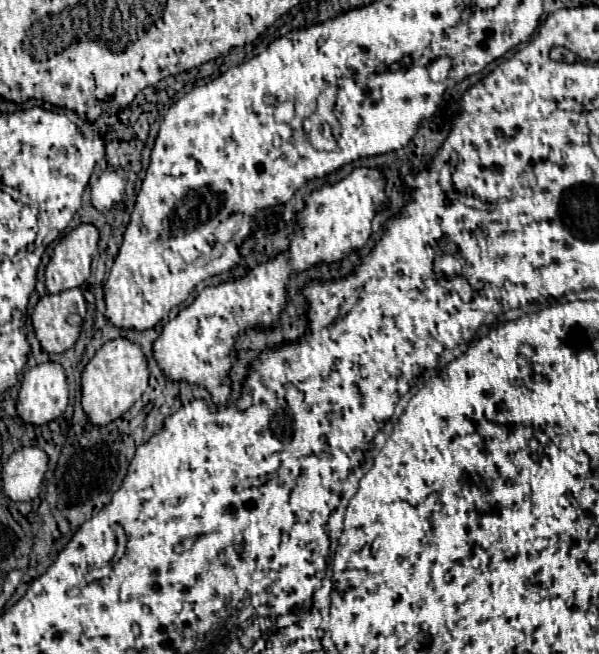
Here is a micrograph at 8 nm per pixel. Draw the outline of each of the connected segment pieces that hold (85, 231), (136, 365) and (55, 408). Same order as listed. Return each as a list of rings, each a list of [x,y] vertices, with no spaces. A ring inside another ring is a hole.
[[[78,225],[54,247],[44,271],[48,293],[60,293],[80,287],[90,275],[90,261],[98,247],[98,229],[94,225]]]
[[[114,339],[104,343],[82,371],[82,409],[92,425],[108,425],[122,417],[148,387],[148,365],[136,343]]]
[[[42,363],[28,369],[20,381],[16,411],[24,423],[46,425],[68,405],[68,383],[62,365]]]

